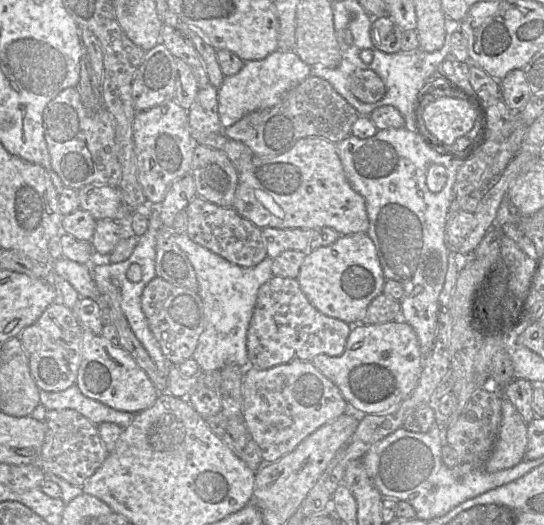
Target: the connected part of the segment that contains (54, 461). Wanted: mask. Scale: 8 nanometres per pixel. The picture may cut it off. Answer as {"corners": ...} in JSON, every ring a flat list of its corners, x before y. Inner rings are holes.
{"corners":[[73,409,48,410,43,422,46,433,40,466,45,474,57,475,74,486,82,487,108,456,98,426]]}

